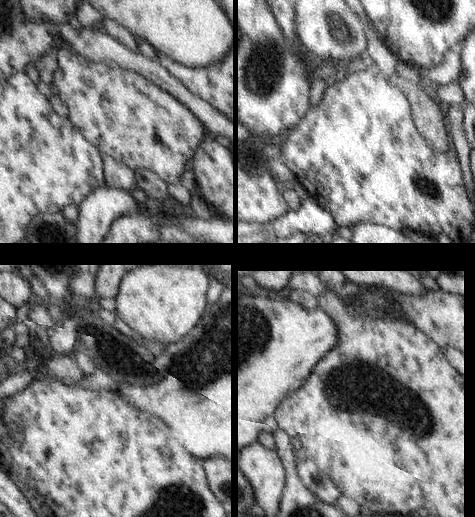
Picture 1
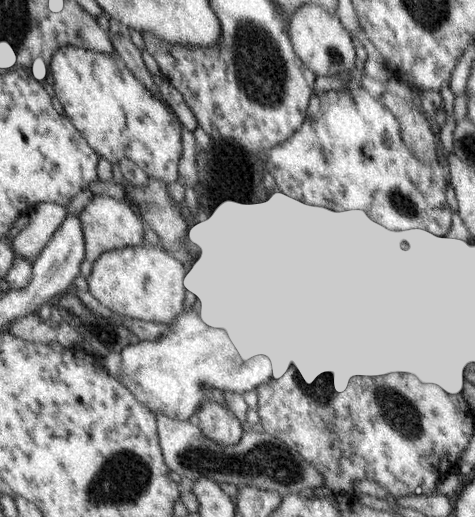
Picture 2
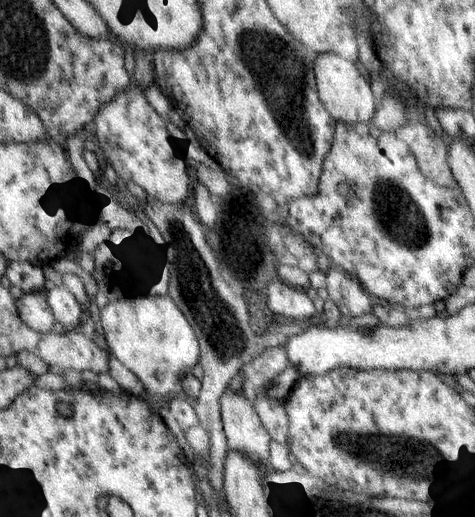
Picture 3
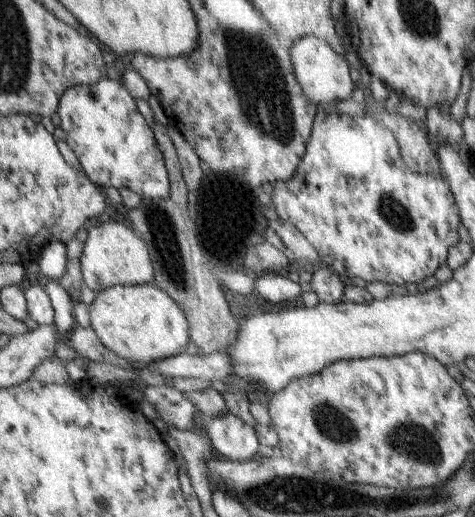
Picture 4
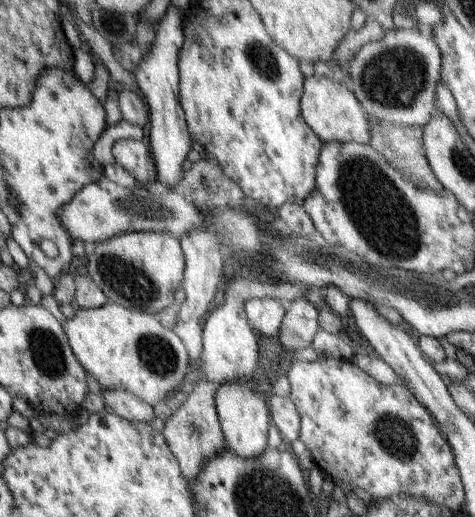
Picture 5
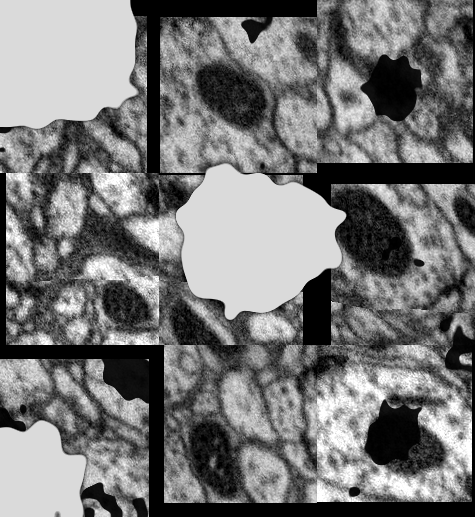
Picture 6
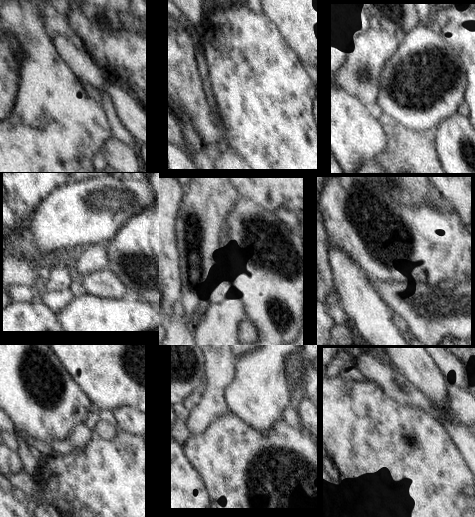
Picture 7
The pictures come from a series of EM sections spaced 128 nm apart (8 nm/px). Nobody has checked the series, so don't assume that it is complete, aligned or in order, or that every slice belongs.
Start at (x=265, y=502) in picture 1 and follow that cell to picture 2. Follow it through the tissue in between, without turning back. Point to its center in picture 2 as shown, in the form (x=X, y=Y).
(x=220, y=423)

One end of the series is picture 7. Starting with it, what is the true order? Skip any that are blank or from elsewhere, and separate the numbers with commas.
7, 5, 6, 3, 4, 2, 1

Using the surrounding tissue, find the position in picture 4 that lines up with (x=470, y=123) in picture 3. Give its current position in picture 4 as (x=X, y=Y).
(x=451, y=110)

